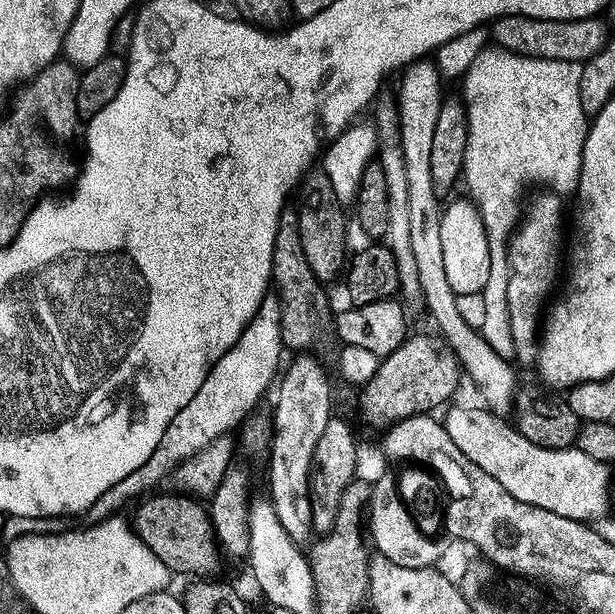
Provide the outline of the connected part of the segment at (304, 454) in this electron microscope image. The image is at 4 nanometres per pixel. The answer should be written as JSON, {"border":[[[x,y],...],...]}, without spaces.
{"border":[[[300,354],[286,372],[283,371],[276,390],[276,407],[270,410],[272,438],[268,458],[268,494],[282,528],[297,544],[309,541],[312,529],[312,505],[308,489],[309,470],[318,436],[326,432],[326,424],[334,417],[330,400],[330,384],[325,370],[312,354]]]}

